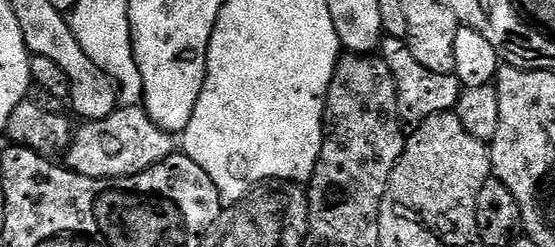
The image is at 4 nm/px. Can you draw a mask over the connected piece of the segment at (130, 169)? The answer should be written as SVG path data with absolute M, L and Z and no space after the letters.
M117 106L115 113L102 121L81 122L75 128L68 147L66 166L69 171L91 179L121 179L142 173L164 163L174 154L173 136L150 118L143 106Z

